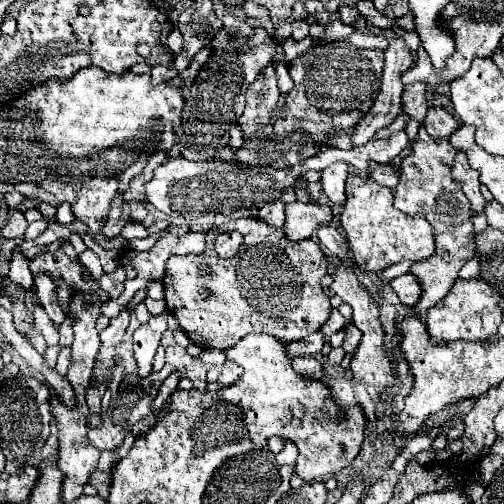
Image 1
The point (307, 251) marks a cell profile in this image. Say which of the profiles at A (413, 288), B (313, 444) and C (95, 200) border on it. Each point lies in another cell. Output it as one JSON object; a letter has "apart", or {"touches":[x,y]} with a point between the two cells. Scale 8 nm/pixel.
{"A":"apart","B":{"touches":[258,332]},"C":"apart"}

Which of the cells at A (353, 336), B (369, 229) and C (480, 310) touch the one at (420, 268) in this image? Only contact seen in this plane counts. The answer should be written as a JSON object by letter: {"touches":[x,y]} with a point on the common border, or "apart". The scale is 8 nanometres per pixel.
{"A":"apart","B":{"touches":[432,254]},"C":{"touches":[441,298]}}

